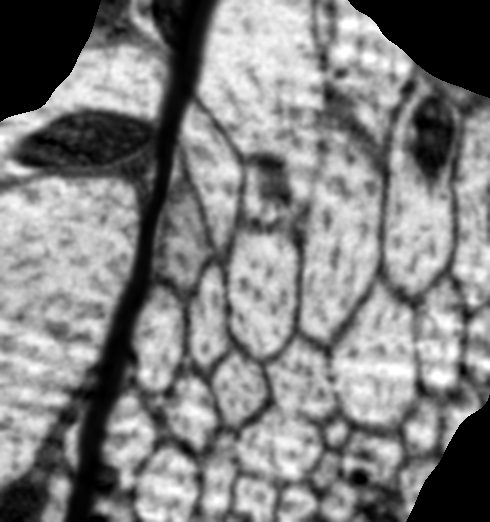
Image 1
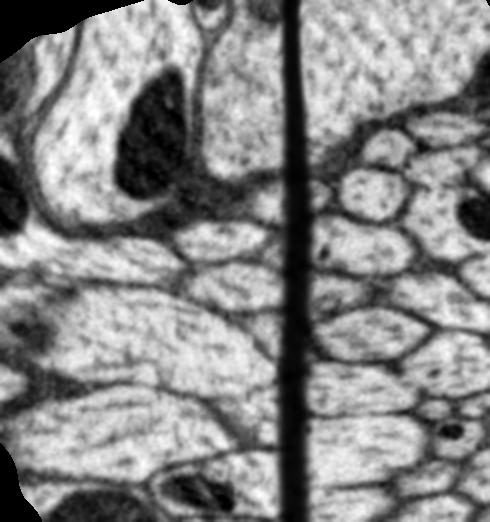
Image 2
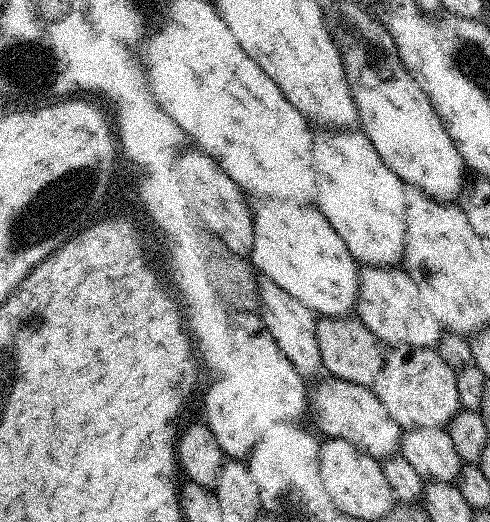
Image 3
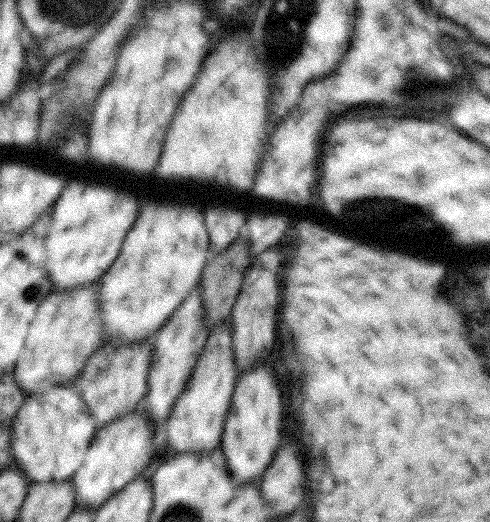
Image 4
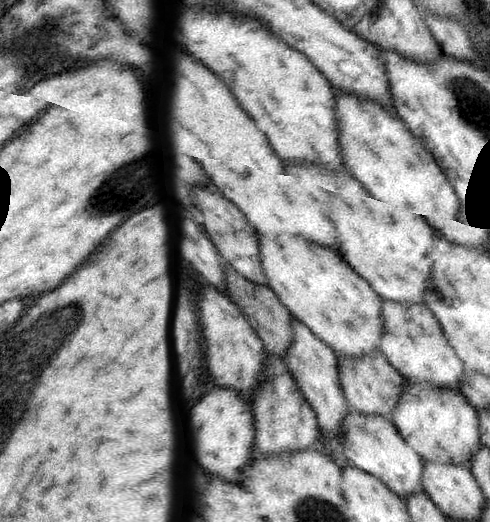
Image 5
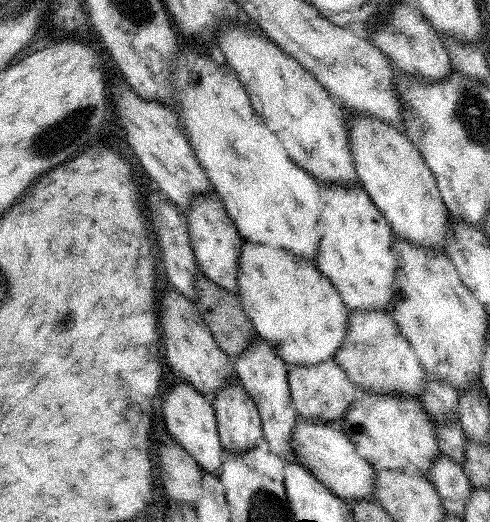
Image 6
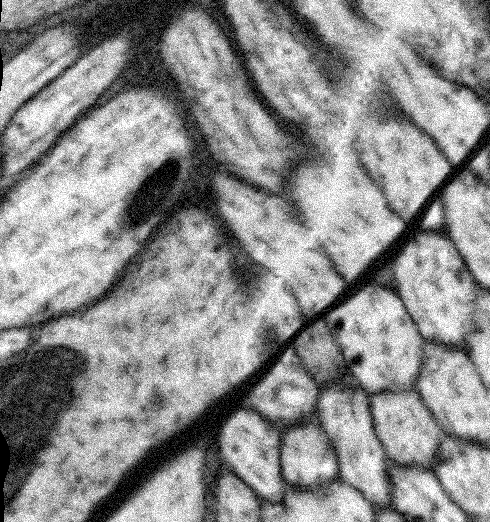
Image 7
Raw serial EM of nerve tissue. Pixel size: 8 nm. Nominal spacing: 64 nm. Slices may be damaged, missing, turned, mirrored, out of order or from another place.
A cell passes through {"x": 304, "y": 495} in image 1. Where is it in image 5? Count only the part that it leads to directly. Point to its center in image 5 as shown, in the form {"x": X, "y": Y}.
{"x": 488, "y": 468}

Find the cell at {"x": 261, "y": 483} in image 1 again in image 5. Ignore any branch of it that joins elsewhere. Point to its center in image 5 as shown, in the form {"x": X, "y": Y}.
{"x": 453, "y": 488}

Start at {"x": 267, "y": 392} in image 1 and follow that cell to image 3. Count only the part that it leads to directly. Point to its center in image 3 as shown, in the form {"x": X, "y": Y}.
{"x": 353, "y": 351}

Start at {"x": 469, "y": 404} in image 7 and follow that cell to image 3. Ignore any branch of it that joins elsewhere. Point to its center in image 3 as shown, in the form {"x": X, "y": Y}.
{"x": 391, "y": 304}

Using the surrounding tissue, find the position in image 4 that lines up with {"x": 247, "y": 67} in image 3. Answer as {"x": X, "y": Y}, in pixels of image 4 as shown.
{"x": 191, "y": 107}

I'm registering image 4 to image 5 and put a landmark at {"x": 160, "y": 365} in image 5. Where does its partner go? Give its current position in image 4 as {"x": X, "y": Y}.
{"x": 359, "y": 334}

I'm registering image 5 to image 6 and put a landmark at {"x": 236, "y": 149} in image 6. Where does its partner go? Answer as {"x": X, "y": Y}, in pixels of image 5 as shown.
{"x": 215, "y": 146}

